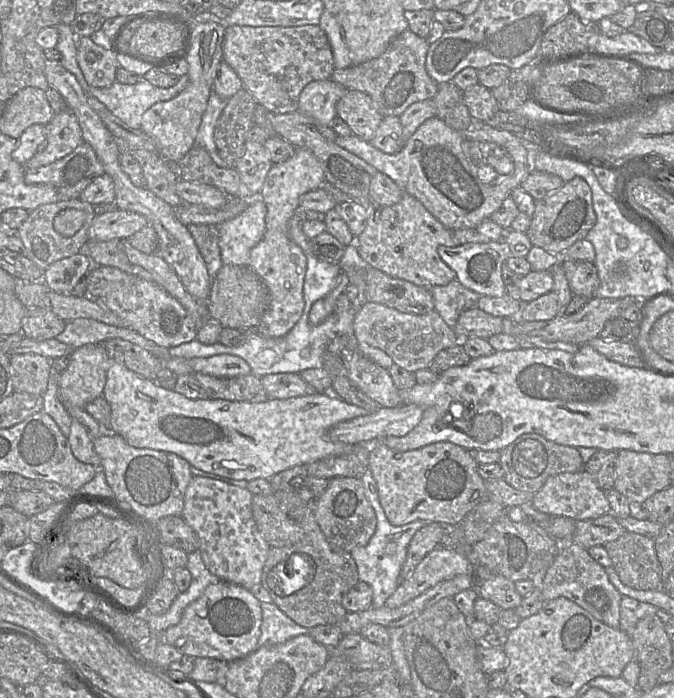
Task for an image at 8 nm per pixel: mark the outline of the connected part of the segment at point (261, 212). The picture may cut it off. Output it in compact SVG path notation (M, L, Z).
M255 197L251 199L248 207L241 214L217 226L203 224L190 224L187 226L212 280L223 265L249 265L250 251L261 241L265 233L266 214L267 207L264 201L259 197Z

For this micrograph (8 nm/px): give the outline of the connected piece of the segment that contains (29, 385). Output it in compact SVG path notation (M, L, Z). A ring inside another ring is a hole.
M33 353L10 356L10 378L14 392L43 396L50 378L49 359Z

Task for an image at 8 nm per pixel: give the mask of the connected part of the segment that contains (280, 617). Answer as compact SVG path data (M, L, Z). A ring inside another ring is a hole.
M261 603L262 625L258 648L281 644L299 635L310 634L310 629L300 626L282 612L274 603Z

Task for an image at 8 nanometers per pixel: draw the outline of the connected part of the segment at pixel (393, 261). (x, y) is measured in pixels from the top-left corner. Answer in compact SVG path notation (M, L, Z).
M403 193L402 199L391 206L372 206L364 230L356 238L359 255L369 266L417 286L431 289L445 286L456 279L456 273L439 256L438 247L462 245L416 198Z

